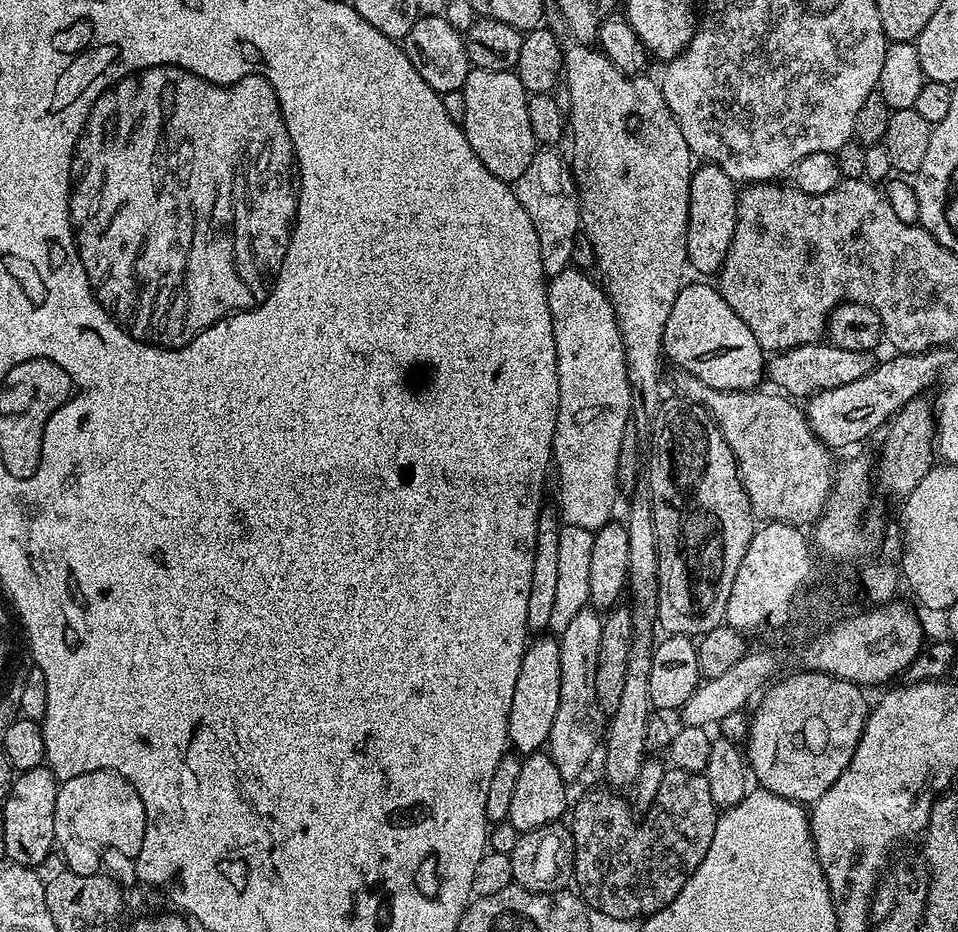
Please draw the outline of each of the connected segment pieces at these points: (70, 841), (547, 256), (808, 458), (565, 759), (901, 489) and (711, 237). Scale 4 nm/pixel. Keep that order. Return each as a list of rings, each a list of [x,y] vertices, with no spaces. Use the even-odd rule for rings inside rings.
[[[88,771],[75,778],[61,781],[57,787],[54,808],[55,845],[61,850],[67,871],[87,876],[97,875],[101,869],[101,857],[108,848],[118,849],[135,859],[145,838],[145,807],[134,786],[114,771]]]
[[[541,147],[530,158],[530,166],[522,173],[522,178],[514,181],[516,197],[522,202],[522,210],[530,214],[534,230],[538,230],[538,250],[542,254],[545,277],[562,274],[572,264],[574,238],[581,235],[580,197],[576,194],[576,177],[572,174],[569,161],[564,160],[551,147]]]
[[[677,371],[672,388],[677,397],[701,404],[720,427],[740,471],[740,481],[757,521],[811,525],[820,519],[832,489],[833,453],[814,434],[803,407],[784,394],[749,390],[714,390],[694,374]]]
[[[587,606],[578,611],[570,626],[558,636],[562,690],[558,694],[558,714],[554,714],[554,726],[550,726],[546,751],[565,782],[573,782],[583,774],[584,767],[591,762],[595,752],[597,755],[606,736],[606,713],[598,706],[594,694],[594,670],[598,670],[598,645],[602,643],[603,625],[601,613]]]
[[[916,397],[899,409],[885,429],[884,442],[880,450],[880,461],[874,464],[874,480],[884,492],[892,496],[907,498],[926,478],[926,474],[934,467],[935,417],[934,410],[925,401],[925,397]]]
[[[704,162],[693,171],[690,178],[686,254],[691,271],[701,272],[704,275],[701,277],[715,277],[720,271],[722,262],[726,262],[726,254],[730,250],[730,242],[734,238],[737,199],[737,181],[732,180],[730,174],[723,172],[717,164]]]

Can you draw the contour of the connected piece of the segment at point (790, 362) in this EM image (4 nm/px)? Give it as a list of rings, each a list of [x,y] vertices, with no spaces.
[[[817,342],[775,353],[767,361],[766,376],[769,381],[772,379],[777,384],[775,385],[777,389],[783,390],[789,397],[807,398],[815,396],[822,390],[850,386],[850,382],[858,382],[858,378],[866,378],[866,374],[870,374],[878,363],[877,357],[874,357],[872,352],[842,350],[827,342]]]

